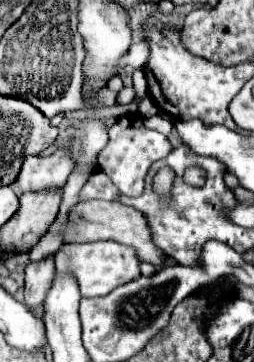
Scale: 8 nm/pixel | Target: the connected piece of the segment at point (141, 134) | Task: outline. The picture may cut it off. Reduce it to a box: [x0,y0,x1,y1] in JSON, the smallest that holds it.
[98,113,174,195]

